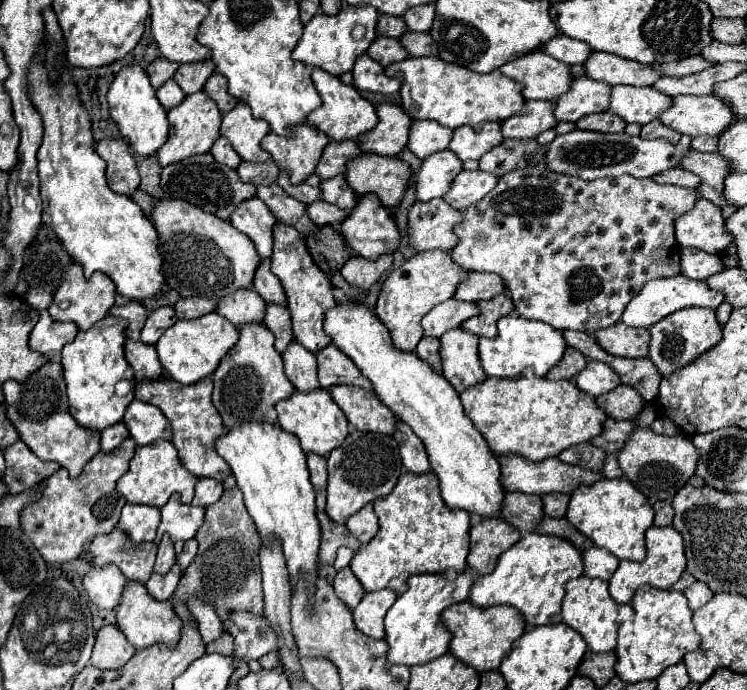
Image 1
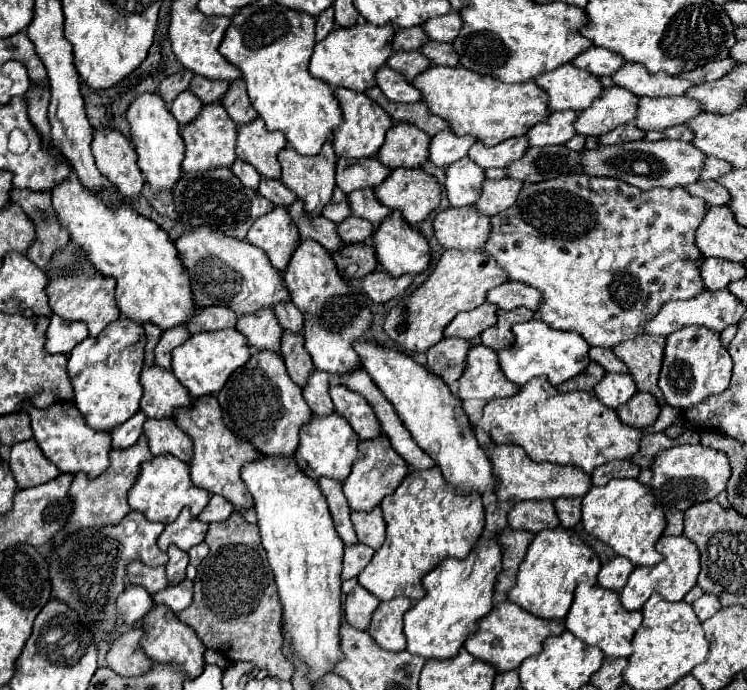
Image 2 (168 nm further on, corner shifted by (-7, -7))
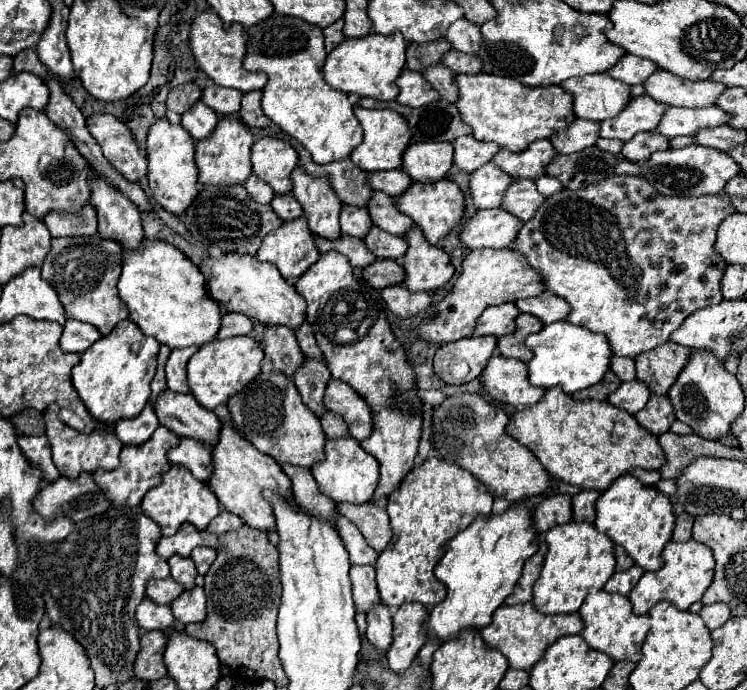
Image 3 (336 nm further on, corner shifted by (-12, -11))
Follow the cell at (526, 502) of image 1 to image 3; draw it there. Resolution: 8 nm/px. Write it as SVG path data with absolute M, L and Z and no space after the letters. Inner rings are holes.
M552 495L546 497L534 509L534 527L538 533L546 533L554 525L562 525L572 521L572 505L570 495Z

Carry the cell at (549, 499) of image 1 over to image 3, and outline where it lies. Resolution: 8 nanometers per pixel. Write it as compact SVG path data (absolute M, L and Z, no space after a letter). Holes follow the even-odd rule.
M580 491L578 495L572 497L572 513L574 521L584 521L584 523L594 523L596 511L594 503L600 497L598 491Z

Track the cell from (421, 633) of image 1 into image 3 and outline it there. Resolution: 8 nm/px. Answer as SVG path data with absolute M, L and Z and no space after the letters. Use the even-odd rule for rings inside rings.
M510 507L502 515L476 517L474 523L458 533L446 549L446 555L434 569L436 579L446 587L446 599L430 609L428 617L422 623L424 635L428 641L450 641L460 635L462 629L484 629L492 623L492 613L504 603L504 599L512 593L524 561L536 553L536 529L532 527L532 515L524 507Z

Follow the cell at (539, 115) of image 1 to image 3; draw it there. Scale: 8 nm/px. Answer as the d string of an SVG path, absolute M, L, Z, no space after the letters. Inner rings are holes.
M574 119L570 127L556 131L550 137L552 147L558 153L574 153L592 147L598 139L598 123L586 119Z

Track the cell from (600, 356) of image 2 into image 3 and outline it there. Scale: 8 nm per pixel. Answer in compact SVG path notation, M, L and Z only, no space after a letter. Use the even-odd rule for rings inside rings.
M612 357L610 369L616 373L620 381L632 381L634 379L634 359L630 357Z

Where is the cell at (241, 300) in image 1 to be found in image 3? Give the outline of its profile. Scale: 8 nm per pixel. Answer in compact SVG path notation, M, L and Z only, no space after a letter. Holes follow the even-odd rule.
M268 325L262 331L260 341L264 355L272 361L276 371L292 375L296 367L304 361L304 353L298 347L294 331L284 325Z

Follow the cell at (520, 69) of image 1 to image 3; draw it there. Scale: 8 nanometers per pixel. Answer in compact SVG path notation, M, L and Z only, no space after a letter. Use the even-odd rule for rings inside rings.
M582 75L560 85L574 97L574 115L590 121L604 121L618 115L630 99L630 87L608 75Z

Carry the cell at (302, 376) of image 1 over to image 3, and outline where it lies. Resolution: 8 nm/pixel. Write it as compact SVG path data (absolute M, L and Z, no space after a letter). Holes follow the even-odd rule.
M326 411L322 417L320 417L320 423L322 423L322 429L326 433L326 437L346 437L348 435L348 427L344 423L344 419L332 411Z

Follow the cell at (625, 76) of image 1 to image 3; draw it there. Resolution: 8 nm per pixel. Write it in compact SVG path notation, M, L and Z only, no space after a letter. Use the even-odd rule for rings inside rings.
M656 69L644 81L644 89L646 89L646 95L650 95L652 99L664 105L708 107L708 105L714 105L716 97L726 87L714 81L686 81L664 69Z

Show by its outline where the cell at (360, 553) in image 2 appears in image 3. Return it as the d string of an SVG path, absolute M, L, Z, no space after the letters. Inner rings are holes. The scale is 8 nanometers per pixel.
M352 565L350 579L352 579L352 597L358 611L366 613L372 605L380 603L372 565Z

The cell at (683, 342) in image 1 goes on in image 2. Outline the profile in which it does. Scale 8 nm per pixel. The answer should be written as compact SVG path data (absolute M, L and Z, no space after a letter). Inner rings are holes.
M685 327L667 337L665 361L659 375L659 389L663 391L671 407L685 411L711 395L723 393L729 387L731 371L731 355L721 345L719 335L715 335L715 331L709 331L705 327Z

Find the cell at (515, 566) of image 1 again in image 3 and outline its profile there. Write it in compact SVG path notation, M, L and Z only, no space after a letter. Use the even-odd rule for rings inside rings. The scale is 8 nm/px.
M564 523L556 525L546 533L548 553L544 559L544 567L540 577L534 583L534 609L544 615L558 615L558 613L576 613L582 601L594 593L604 591L604 583L614 573L614 549L612 541L594 531L594 525L588 523Z

